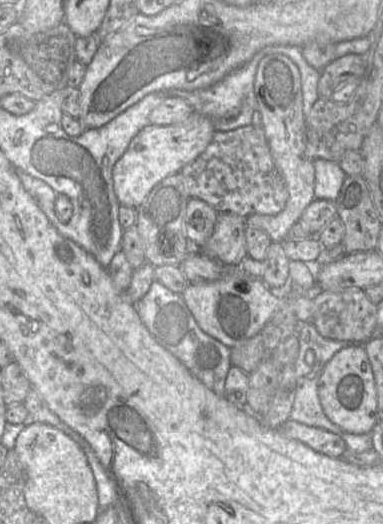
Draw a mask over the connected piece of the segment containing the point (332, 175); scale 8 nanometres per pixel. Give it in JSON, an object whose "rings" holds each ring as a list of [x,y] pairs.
{"rings":[[[326,159],[313,161],[315,167],[315,198],[336,203],[347,175],[340,167],[339,162]]]}

